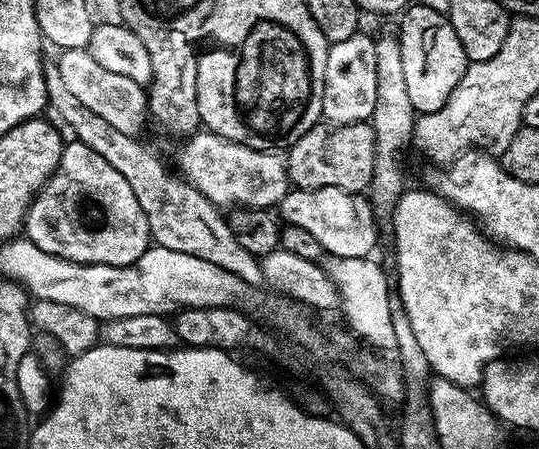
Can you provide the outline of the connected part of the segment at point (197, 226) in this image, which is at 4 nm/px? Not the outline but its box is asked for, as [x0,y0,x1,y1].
[44,60,264,286]

